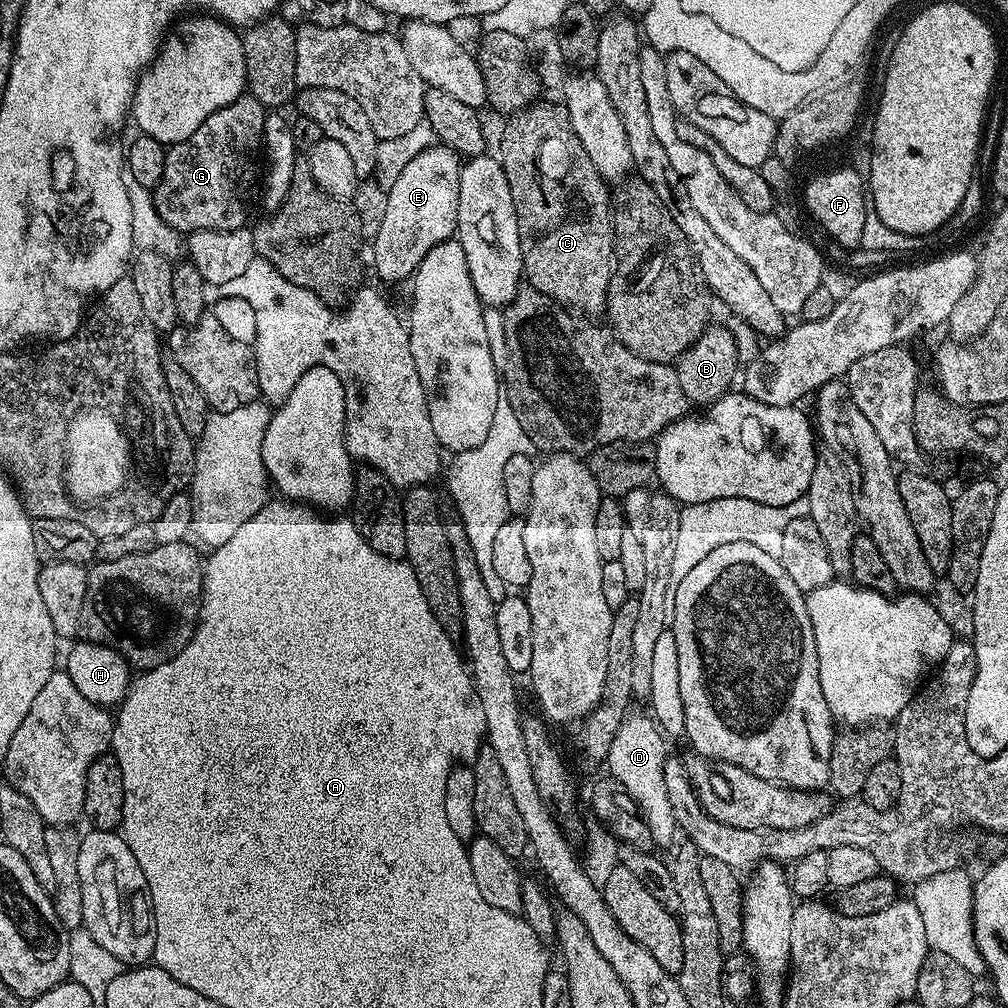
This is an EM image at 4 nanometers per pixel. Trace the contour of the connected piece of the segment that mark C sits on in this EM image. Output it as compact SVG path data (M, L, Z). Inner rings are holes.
M537 102L529 104L521 112L509 115L507 120L508 125L504 128L504 137L500 140L498 159L504 168L506 182L510 186L510 198L514 202L514 210L518 218L518 238L522 246L522 262L524 263L523 279L526 281L527 287L546 294L557 304L569 310L575 310L580 314L588 314L584 312L603 313L608 303L610 278L616 267L616 237L612 234L614 204L611 199L608 201L609 185L598 174L598 170L594 170L594 162L590 162L590 154L586 154L586 150L582 150L582 142L578 142L578 134L574 134L574 126L570 126L570 114L563 103L543 104L543 102Z

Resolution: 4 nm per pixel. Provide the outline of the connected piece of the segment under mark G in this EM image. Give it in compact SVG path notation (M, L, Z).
M245 94L230 102L230 106L222 106L222 110L210 114L190 138L167 149L166 170L152 194L154 206L166 226L181 234L191 234L198 230L238 230L249 223L248 195L252 192L252 183L258 180L256 159L259 161L262 156L265 115L264 104Z

